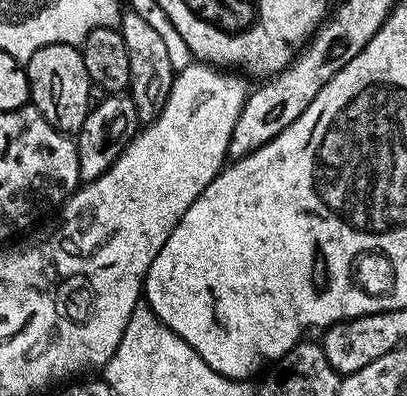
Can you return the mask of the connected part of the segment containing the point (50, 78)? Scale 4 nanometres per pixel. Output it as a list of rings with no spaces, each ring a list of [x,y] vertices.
[[[64,43],[57,45],[45,45],[41,49],[37,49],[37,53],[33,53],[33,57],[26,60],[27,80],[29,81],[29,89],[31,90],[30,106],[39,110],[41,117],[45,117],[45,121],[49,121],[49,125],[53,125],[53,129],[64,133],[77,133],[83,128],[83,123],[87,120],[88,92],[92,85],[89,73],[85,73],[85,61],[83,53],[79,47],[70,47]]]

